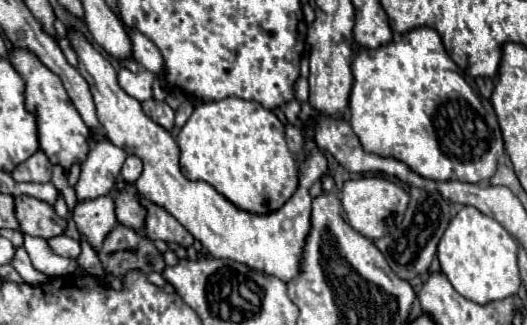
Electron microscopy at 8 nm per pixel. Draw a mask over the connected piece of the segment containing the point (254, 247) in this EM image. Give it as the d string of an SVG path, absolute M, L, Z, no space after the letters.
M67 28L67 40L71 48L77 52L79 58L79 74L87 80L95 108L97 118L105 130L105 136L111 144L123 148L127 154L135 154L143 160L143 174L135 182L137 190L143 198L151 200L157 206L163 206L181 226L185 226L195 240L203 244L215 258L229 258L241 264L247 264L253 270L273 274L281 278L283 282L289 282L295 278L299 270L299 258L305 244L305 238L311 228L311 196L309 188L313 182L321 178L321 174L327 170L327 160L319 152L317 144L311 140L313 126L307 124L307 152L311 158L307 158L307 166L299 166L299 188L291 196L291 200L277 210L275 214L265 216L253 216L247 212L241 212L231 202L227 202L213 186L207 182L191 182L187 180L179 170L179 146L173 140L173 136L155 124L141 108L141 104L131 98L117 82L117 72L111 66L111 62L93 48L93 44L77 30Z

